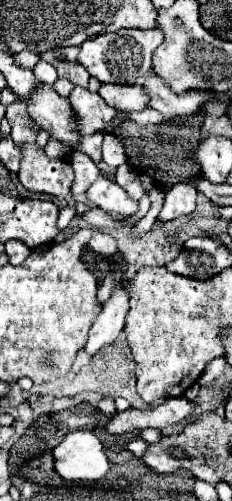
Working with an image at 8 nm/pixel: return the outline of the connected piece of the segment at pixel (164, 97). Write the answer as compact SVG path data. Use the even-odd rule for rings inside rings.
M148 76L144 82L144 90L150 96L150 106L160 110L164 118L193 114L206 100L212 98L212 92L208 90L174 94L166 84L162 84L158 76Z

